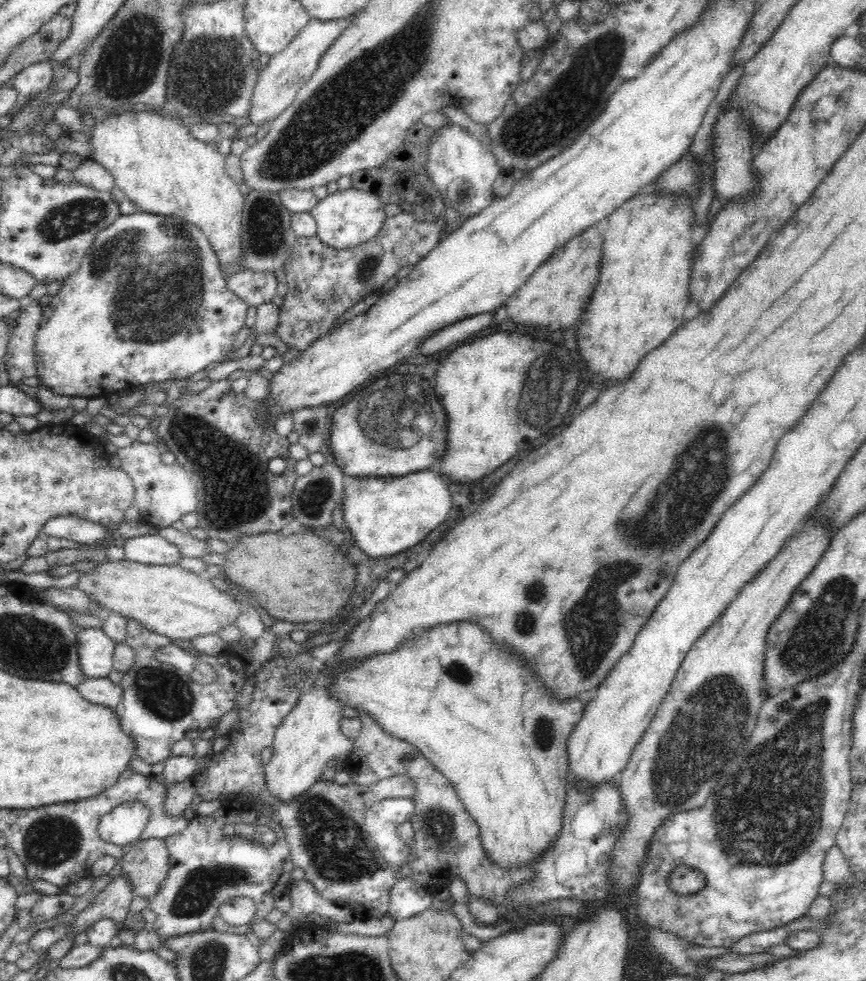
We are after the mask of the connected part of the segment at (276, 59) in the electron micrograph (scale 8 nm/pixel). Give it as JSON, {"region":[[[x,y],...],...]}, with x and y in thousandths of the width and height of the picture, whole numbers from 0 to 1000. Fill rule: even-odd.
{"region":[[[410,13],[400,18],[381,21],[372,21],[360,17],[326,53],[316,55],[308,67],[301,68],[298,84],[293,90],[293,98],[291,98],[291,110],[286,116],[291,125],[303,127],[316,122],[327,112],[330,112],[331,108],[335,108],[344,91],[349,90],[349,87],[365,73],[372,57],[379,53],[380,49],[383,49],[383,45],[395,37],[412,16],[413,14]]]}

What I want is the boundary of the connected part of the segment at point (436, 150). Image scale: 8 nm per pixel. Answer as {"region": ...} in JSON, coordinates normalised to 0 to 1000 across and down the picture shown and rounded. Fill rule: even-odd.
{"region":[[[517,125],[500,131],[493,151],[492,175],[506,194],[516,211],[528,214],[529,219],[544,221],[561,212],[573,202],[569,190],[577,169],[568,155],[555,144],[529,126]]]}

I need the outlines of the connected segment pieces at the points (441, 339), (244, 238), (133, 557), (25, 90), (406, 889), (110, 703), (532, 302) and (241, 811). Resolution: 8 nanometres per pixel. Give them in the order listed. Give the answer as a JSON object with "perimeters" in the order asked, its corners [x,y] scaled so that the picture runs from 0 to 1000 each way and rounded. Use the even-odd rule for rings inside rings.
{"perimeters":[[[[570,317],[548,320],[540,324],[523,328],[517,332],[506,336],[497,345],[493,345],[484,352],[482,359],[486,359],[488,362],[499,361],[510,357],[513,354],[529,349],[550,340],[552,336],[566,332],[570,328]]],[[[286,192],[281,197],[281,213],[277,227],[277,261],[274,275],[291,277],[316,277],[326,274],[333,265],[337,251],[344,242],[336,233],[336,216],[324,207],[320,196]]],[[[166,544],[137,550],[144,570],[162,575],[207,576],[211,565],[194,549],[182,544]]],[[[55,61],[35,65],[17,76],[15,89],[18,90],[23,99],[40,97],[60,84],[60,74]]],[[[477,895],[461,898],[450,910],[449,930],[453,939],[476,936],[487,928],[494,928],[499,922],[500,913],[484,904]]],[[[98,691],[88,699],[94,710],[102,716],[120,719],[132,724],[139,718],[142,703],[137,697],[132,697],[124,691]]],[[[684,229],[643,253],[585,306],[584,313],[594,330],[628,332],[634,336],[665,334],[663,330],[670,327],[667,322],[674,318],[674,312],[691,290],[695,251],[696,239]]],[[[281,812],[263,814],[244,831],[227,830],[206,850],[194,851],[189,854],[189,862],[194,870],[194,889],[192,895],[187,897],[185,905],[180,907],[180,911],[172,915],[172,926],[180,931],[181,938],[171,947],[180,950],[185,955],[202,955],[207,952],[215,952],[222,949],[236,947],[247,947],[252,949],[261,949],[264,951],[277,950],[285,951],[293,942],[306,938],[307,934],[315,928],[315,922],[319,915],[326,914],[333,907],[333,902],[337,901],[337,891],[341,886],[335,870],[333,870],[333,859],[330,859],[327,845],[322,841],[316,841],[320,850],[320,856],[311,864],[305,864],[293,854],[284,854],[282,851],[260,848],[258,844],[262,840],[268,839],[286,839],[292,841],[311,841],[315,842],[312,833],[298,828]],[[282,914],[294,920],[297,930],[294,936],[286,943],[279,945],[270,945],[262,942],[253,934],[253,927],[261,919],[268,918],[268,915]]]]}

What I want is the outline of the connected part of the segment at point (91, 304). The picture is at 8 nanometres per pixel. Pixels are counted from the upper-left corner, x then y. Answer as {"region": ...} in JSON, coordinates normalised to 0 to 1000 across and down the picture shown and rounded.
{"region":[[[162,214],[154,218],[136,220],[132,228],[127,228],[125,232],[120,232],[111,241],[109,249],[99,257],[92,273],[72,287],[70,297],[68,300],[60,302],[57,313],[50,318],[44,338],[42,338],[42,351],[39,353],[46,392],[59,397],[67,403],[81,406],[109,407],[114,405],[124,408],[128,403],[137,403],[141,399],[150,399],[152,396],[170,392],[173,389],[215,386],[231,378],[241,377],[247,371],[253,370],[268,355],[273,340],[283,332],[282,328],[284,328],[284,320],[288,314],[285,308],[282,308],[261,294],[261,284],[254,277],[256,277],[254,266],[245,248],[240,246],[240,241],[231,231],[215,225],[215,223]]]}

